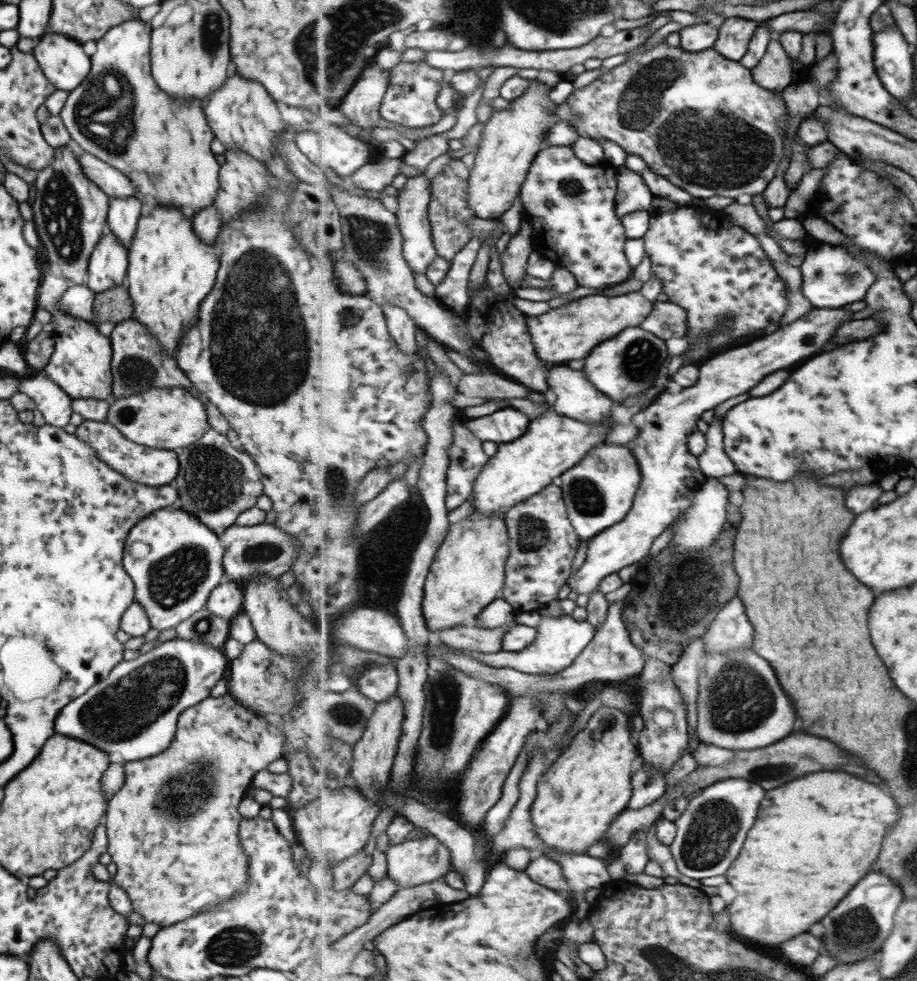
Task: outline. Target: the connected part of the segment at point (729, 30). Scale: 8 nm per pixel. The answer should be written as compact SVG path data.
M728 18L720 26L720 35L714 49L730 60L741 61L748 52L757 21L747 18Z

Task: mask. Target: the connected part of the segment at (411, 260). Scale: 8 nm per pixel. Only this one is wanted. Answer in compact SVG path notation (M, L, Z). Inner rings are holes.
M427 175L409 177L405 188L399 190L398 210L400 229L404 233L404 257L408 260L409 266L414 273L426 274L429 265L437 258L438 252L435 248L432 235L432 224L428 210L432 202L432 188Z

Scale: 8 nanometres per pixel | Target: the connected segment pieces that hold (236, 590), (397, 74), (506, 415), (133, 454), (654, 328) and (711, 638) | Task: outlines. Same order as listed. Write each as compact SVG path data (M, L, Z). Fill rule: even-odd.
M223 579L209 593L204 608L212 615L231 620L242 611L242 587Z
M401 62L389 74L389 87L382 102L380 113L383 119L406 128L425 128L437 124L444 116L438 105L438 97L445 84L445 71L434 68L427 62Z
M506 406L489 415L467 420L463 425L481 441L511 443L529 430L531 418L516 408Z
M84 420L76 426L73 433L83 443L87 443L99 460L105 462L110 469L122 474L126 479L147 486L171 484L178 475L178 456L176 451L149 448L126 439L121 432L107 422Z
M671 300L657 301L647 322L640 327L645 326L645 330L665 341L669 338L687 338L688 318L687 310L679 304Z
M737 596L717 614L709 630L704 634L704 650L728 654L740 648L753 648L755 628L747 618L745 606Z

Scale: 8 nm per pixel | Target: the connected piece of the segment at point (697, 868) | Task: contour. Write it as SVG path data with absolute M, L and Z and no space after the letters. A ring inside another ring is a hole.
M743 777L717 781L691 796L686 810L675 821L678 833L669 847L680 873L698 881L725 876L743 850L763 798L765 788Z

